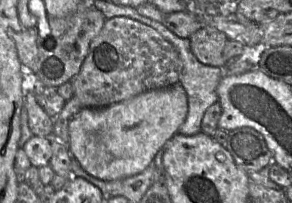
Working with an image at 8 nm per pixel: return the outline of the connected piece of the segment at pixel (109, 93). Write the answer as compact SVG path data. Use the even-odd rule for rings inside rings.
M124 16L106 18L99 34L92 40L80 71L71 80L74 95L83 107L104 108L145 91L167 88L179 83L182 62L175 47L157 30Z

